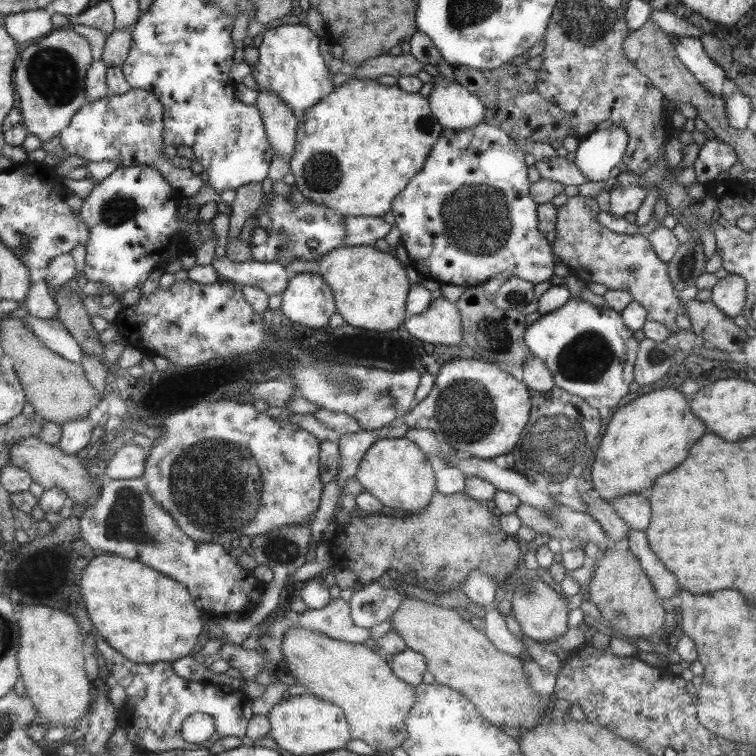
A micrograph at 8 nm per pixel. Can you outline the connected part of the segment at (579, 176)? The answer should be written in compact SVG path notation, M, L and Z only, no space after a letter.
M557 156L536 161L534 167L538 170L541 179L559 182L563 186L579 186L588 181L574 163L567 161L565 157Z

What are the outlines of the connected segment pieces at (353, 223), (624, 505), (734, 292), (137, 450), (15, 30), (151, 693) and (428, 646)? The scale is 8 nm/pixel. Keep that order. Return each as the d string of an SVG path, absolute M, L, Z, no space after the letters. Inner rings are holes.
M345 216L345 240L347 246L372 245L389 232L390 225L382 217Z
M625 493L609 500L616 515L623 519L629 529L644 531L649 522L647 493Z
M727 274L717 279L711 289L710 302L731 320L741 314L746 304L746 282L743 277Z
M126 442L111 457L104 470L103 480L129 480L142 476L146 459L146 450Z
M43 9L6 14L3 22L8 34L16 39L18 45L35 42L39 36L48 35L51 30L49 14Z
M95 638L95 646L97 646L99 654L104 658L111 683L116 683L117 686L121 686L126 694L123 707L117 712L119 719L118 726L126 732L127 738L137 746L137 748L143 748L143 750L148 750L155 754L164 753L173 749L208 749L218 738L236 736L241 739L246 735L248 720L252 717L254 712L252 711L252 701L248 699L240 689L235 690L232 686L218 686L204 683L204 681L193 682L188 679L182 679L180 675L177 675L172 669L172 663L170 662L159 661L148 665L145 663L131 662L127 660L127 658L123 658L119 652L115 652L113 648L109 648L101 638ZM194 712L208 714L214 721L213 734L198 745L183 741L180 731L183 718Z
M404 595L399 606L390 616L390 629L401 637L407 649L421 653L426 662L426 669L433 675L435 683L448 686L451 690L460 691L493 726L517 727L520 730L532 729L541 716L553 712L549 705L546 706L545 711L541 709L539 700L542 698L533 692L533 689L526 683L522 659L499 652L487 640L482 629L473 628L469 621L459 618L455 609L425 603Z

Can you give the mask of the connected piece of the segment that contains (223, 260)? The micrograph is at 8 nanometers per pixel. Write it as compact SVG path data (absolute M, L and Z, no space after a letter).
M224 255L220 258L210 259L210 265L221 278L231 280L235 285L256 286L263 290L267 296L283 294L289 276L285 267L276 260L239 262Z

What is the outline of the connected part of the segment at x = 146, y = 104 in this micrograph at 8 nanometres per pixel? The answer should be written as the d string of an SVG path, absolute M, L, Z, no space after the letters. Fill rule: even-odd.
M131 89L119 96L108 96L84 103L57 135L63 156L78 156L88 162L111 160L119 167L142 164L159 170L168 185L180 190L183 197L193 196L203 182L199 179L199 174L176 167L171 159L165 158L161 153L165 145L163 130L164 106L160 99L147 90Z

